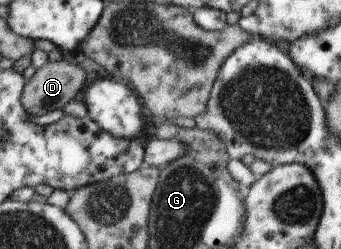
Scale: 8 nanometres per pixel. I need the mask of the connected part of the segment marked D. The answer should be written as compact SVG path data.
M48 61L25 84L21 103L30 116L60 110L84 90L85 82L86 71L77 63Z

